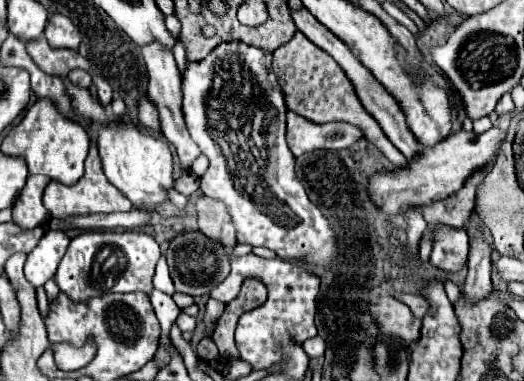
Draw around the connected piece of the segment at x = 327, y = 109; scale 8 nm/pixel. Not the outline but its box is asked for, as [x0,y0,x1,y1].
[273,32,405,166]

